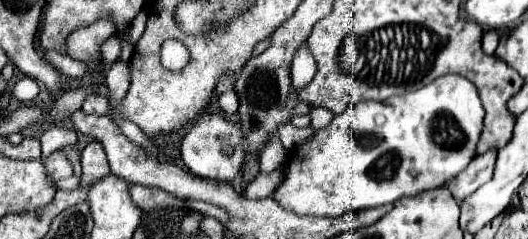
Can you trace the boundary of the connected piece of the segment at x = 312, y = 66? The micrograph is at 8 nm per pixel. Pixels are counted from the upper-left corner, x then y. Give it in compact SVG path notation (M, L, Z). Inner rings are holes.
M306 43L298 45L296 53L294 53L294 61L292 61L292 85L300 91L302 87L306 87L306 83L310 83L310 79L316 73L316 61L308 49Z

